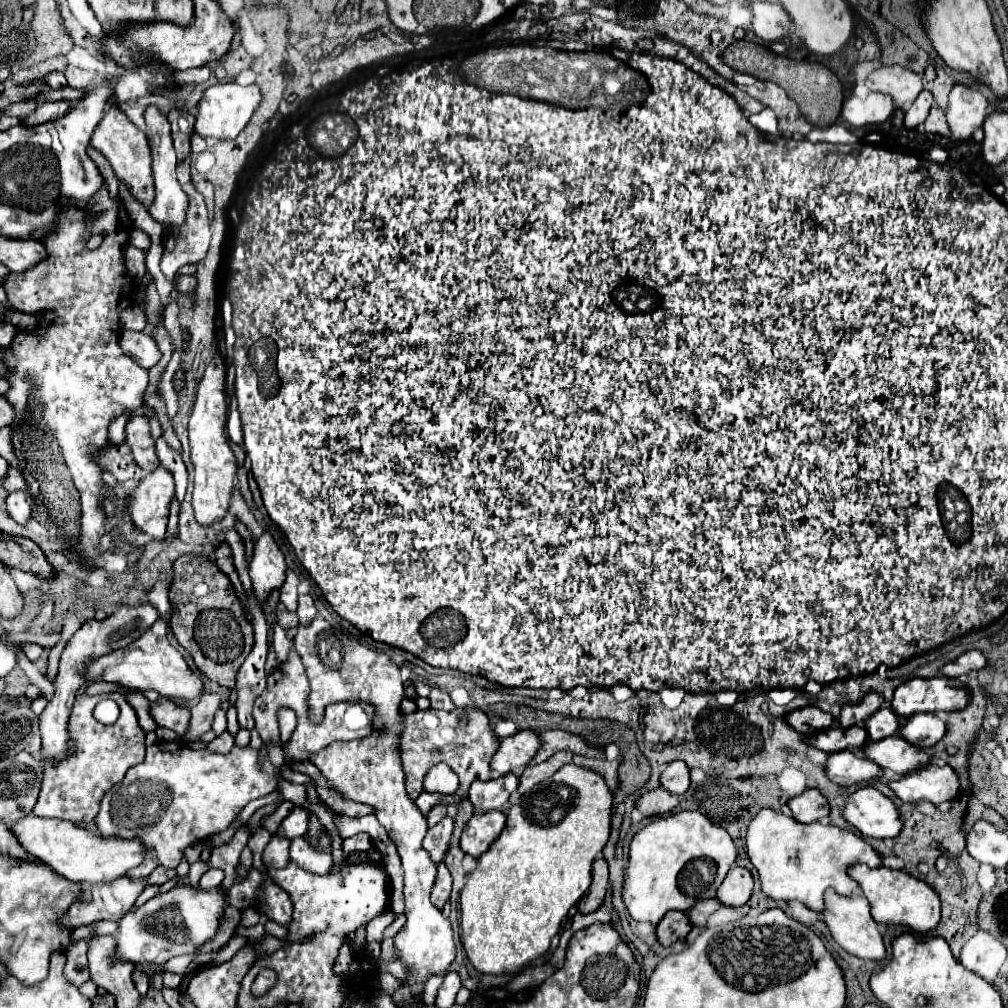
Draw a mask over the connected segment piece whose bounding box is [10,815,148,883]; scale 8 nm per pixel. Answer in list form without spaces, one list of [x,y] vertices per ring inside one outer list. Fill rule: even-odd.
[[[26,815],[20,821],[16,821],[10,831],[18,839],[18,843],[34,857],[50,865],[58,875],[66,877],[68,881],[78,883],[102,883],[102,881],[114,881],[118,877],[124,877],[128,869],[142,863],[148,849],[138,841],[128,839],[102,839],[100,835],[94,835],[86,827],[78,827],[70,821],[62,819],[40,819],[36,815]]]

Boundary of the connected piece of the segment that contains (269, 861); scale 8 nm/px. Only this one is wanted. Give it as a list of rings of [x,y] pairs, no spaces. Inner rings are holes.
[[[272,835],[272,841],[268,843],[266,851],[264,851],[264,865],[270,867],[286,867],[288,865],[288,853],[290,853],[290,839],[286,837],[278,837]]]

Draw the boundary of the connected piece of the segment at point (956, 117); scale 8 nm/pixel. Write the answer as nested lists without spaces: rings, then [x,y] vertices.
[[[954,85],[950,91],[950,103],[946,109],[946,121],[958,141],[972,139],[974,131],[982,127],[988,117],[988,103],[982,93],[976,93],[964,85]]]

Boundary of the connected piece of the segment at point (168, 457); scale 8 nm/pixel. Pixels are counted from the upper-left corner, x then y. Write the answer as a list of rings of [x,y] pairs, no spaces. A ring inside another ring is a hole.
[[[160,437],[156,441],[156,449],[158,449],[158,459],[160,459],[160,465],[166,465],[166,469],[174,475],[174,481],[176,481],[176,497],[178,501],[182,501],[184,493],[186,493],[186,485],[188,485],[188,477],[186,477],[186,465],[182,461],[182,455],[172,449],[164,437]]]

